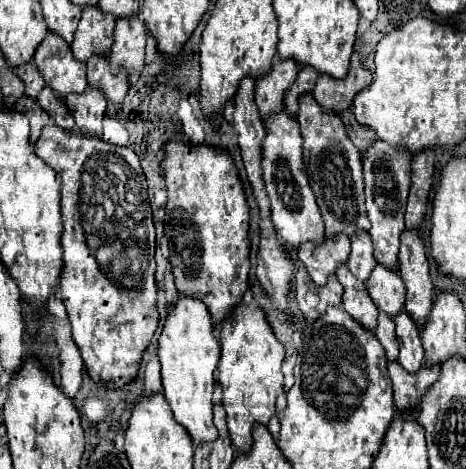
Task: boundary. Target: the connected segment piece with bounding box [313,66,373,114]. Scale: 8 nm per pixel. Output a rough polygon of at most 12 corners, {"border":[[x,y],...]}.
{"border":[[349,70],[343,80],[319,76],[315,100],[325,112],[343,112],[369,88],[371,72]]}

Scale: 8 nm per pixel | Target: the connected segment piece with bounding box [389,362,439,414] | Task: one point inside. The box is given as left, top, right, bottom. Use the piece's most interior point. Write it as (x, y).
(408, 388)

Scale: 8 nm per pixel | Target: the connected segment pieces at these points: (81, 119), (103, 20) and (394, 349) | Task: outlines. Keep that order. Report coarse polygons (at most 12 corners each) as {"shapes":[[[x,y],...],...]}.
{"shapes":[[[95,88],[69,94],[67,104],[81,134],[101,138],[107,112]],[[85,8],[71,46],[75,60],[107,56],[113,16]],[[379,312],[375,338],[387,360],[397,360],[399,342],[395,322]]]}

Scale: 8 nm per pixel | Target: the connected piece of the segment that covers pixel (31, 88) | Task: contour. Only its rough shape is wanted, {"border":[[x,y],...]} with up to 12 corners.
{"border":[[35,62],[19,66],[15,74],[25,82],[25,96],[37,100],[45,86]]}

